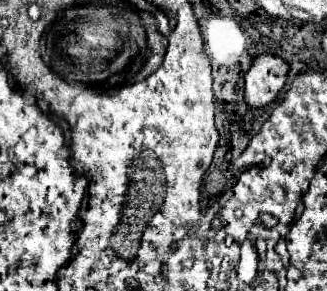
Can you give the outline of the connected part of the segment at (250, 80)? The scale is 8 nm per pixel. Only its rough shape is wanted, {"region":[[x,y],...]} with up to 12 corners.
{"region":[[255,57],[245,73],[247,105],[263,107],[287,81],[289,63]]}

